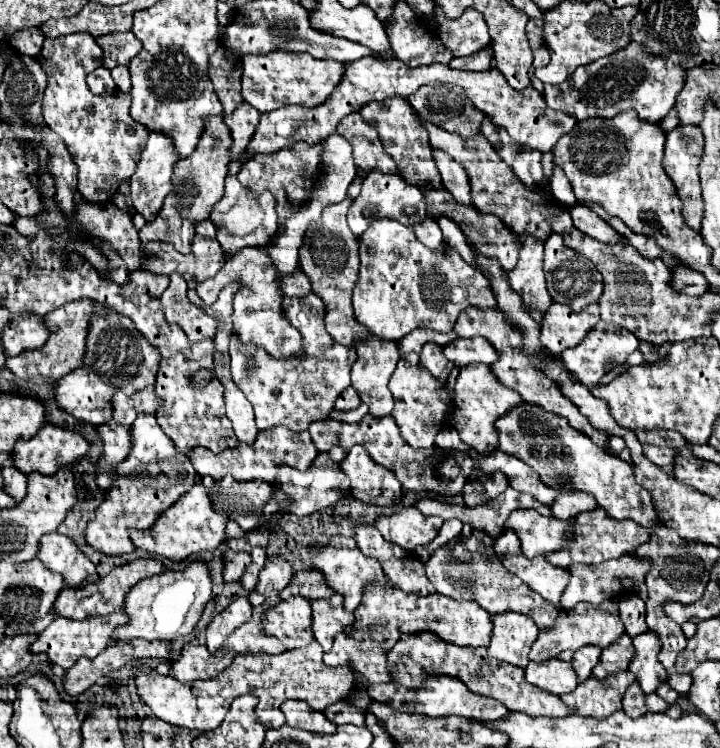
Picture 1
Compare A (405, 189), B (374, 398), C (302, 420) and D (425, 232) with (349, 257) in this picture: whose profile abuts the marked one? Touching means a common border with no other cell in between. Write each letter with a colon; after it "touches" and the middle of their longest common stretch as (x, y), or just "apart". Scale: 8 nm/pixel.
A: touches (347, 222)
B: touches (361, 341)
C: touches (325, 326)
D: apart

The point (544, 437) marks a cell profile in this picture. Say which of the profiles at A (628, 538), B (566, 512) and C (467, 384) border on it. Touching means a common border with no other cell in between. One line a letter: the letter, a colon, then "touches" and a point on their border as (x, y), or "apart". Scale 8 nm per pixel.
A: touches (622, 519)
B: touches (583, 491)
C: touches (497, 418)

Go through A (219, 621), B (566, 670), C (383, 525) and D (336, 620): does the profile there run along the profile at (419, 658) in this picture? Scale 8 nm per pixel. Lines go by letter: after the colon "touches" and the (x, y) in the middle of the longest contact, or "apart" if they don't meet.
A: apart
B: touches (537, 686)
C: apart
D: apart

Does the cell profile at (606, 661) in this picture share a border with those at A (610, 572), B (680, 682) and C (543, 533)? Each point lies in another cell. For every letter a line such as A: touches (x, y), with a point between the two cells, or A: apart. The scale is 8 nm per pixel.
A: apart
B: apart
C: apart

